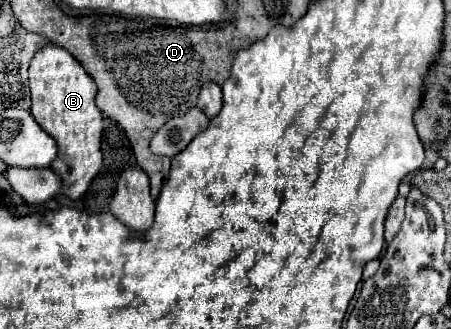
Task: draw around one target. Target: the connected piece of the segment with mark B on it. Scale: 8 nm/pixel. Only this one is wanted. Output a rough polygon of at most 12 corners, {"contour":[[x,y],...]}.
{"contour":[[60,46],[30,62],[34,120],[56,140],[62,194],[102,166],[88,72]]}

